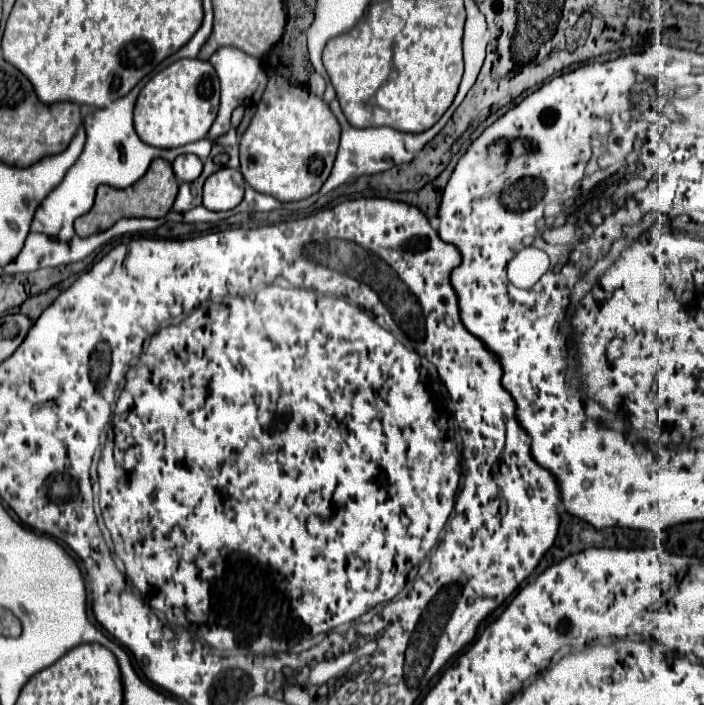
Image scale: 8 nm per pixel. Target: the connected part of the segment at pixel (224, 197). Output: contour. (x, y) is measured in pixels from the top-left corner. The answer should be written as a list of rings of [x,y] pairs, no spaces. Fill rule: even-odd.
[[[220,168],[204,182],[204,206],[208,210],[232,210],[244,198],[244,178],[238,170]]]

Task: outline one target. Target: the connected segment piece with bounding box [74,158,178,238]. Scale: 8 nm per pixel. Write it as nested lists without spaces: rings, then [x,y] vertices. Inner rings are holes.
[[[156,158],[150,164],[148,172],[134,186],[128,186],[124,190],[118,190],[118,188],[112,188],[112,186],[100,186],[92,210],[86,212],[86,214],[82,214],[74,222],[76,234],[80,238],[86,238],[90,234],[106,230],[108,226],[116,224],[120,218],[130,218],[130,216],[136,216],[136,218],[138,216],[144,216],[144,218],[162,218],[172,208],[176,194],[178,194],[178,182],[176,182],[176,176],[172,172],[172,164],[166,162],[166,160],[162,160],[162,158]]]

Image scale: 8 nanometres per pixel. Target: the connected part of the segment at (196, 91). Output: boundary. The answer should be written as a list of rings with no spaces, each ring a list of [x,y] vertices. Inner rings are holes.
[[[182,58],[160,70],[142,88],[134,108],[134,128],[142,142],[156,148],[178,148],[204,138],[216,118],[220,86],[216,70],[200,58]]]

